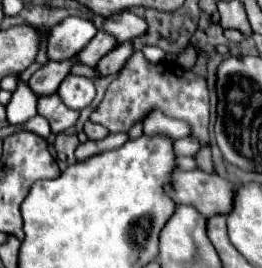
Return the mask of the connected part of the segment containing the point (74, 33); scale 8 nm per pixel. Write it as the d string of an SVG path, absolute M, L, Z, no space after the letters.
M67 17L49 31L49 59L63 61L77 55L93 37L97 29L89 19Z

